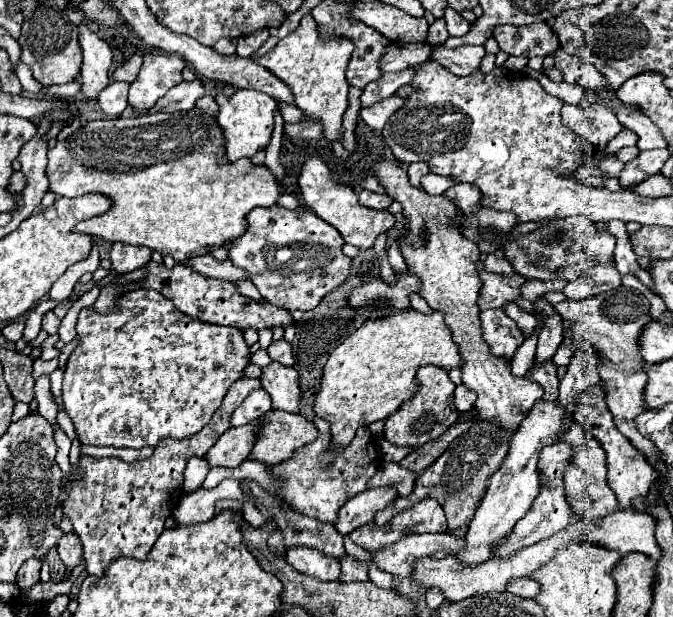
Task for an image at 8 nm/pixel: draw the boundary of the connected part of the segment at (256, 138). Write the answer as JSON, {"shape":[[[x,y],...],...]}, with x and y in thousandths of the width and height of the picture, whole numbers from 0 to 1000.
{"shape":[[[351,146],[345,159],[336,159],[333,152],[318,156],[324,169],[324,191],[336,227],[336,253],[342,263],[351,263],[357,256],[374,256],[380,246],[392,243],[404,224],[407,211],[407,185],[410,185],[410,162],[398,152],[380,149],[380,146]]]}

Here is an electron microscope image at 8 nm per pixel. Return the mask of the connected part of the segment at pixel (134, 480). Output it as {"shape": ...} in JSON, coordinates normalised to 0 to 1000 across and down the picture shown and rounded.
{"shape":[[[383,613],[351,616],[351,622],[345,622],[339,639],[333,642],[333,652],[330,652],[327,665],[318,668],[315,681],[291,707],[282,707],[282,710],[273,710],[273,713],[247,710],[229,726],[229,736],[223,742],[217,742],[217,746],[190,752],[184,746],[175,746],[175,742],[149,742],[149,746],[143,746],[143,742],[125,739],[125,736],[119,739],[116,762],[122,765],[122,771],[113,771],[113,762],[104,759],[104,765],[107,765],[107,791],[104,791],[101,804],[92,814],[92,836],[107,846],[107,862],[119,872],[119,878],[125,885],[125,908],[128,908],[128,927],[131,930],[140,930],[140,934],[155,930],[155,921],[160,914],[166,914],[166,908],[172,908],[178,901],[193,901],[193,904],[202,904],[202,908],[214,908],[220,901],[220,895],[226,891],[232,872],[244,859],[244,843],[256,833],[259,820],[270,807],[273,755],[276,755],[279,742],[303,739],[321,720],[321,713],[342,694],[345,668],[357,658],[357,652],[368,642],[368,635],[374,635],[380,629],[386,629],[386,616]]]}

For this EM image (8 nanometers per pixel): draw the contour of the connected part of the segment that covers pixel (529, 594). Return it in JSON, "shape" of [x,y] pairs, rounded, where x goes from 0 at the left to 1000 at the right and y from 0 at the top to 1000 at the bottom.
{"shape":[[[788,937],[761,940],[761,943],[755,943],[755,950],[752,950],[752,959],[764,963],[764,966],[773,966],[773,969],[793,969],[799,956],[802,956],[802,947],[796,947],[796,943],[788,940]]]}

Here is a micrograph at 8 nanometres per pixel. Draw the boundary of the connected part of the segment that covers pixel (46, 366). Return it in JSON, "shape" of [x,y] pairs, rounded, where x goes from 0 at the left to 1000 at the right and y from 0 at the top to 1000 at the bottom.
{"shape":[[[59,579],[52,582],[49,587],[48,609],[53,616],[65,606],[76,606],[82,598],[86,596],[86,580],[77,583],[62,583]]]}

